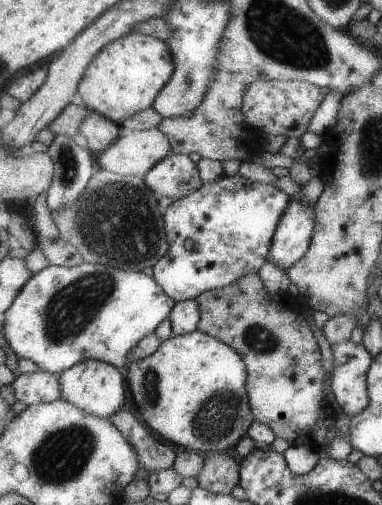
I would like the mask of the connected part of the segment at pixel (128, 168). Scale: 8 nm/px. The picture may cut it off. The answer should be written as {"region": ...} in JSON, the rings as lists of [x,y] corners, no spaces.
{"region":[[[161,127],[127,131],[103,153],[96,155],[96,163],[110,173],[144,177],[170,151],[169,138]]]}

